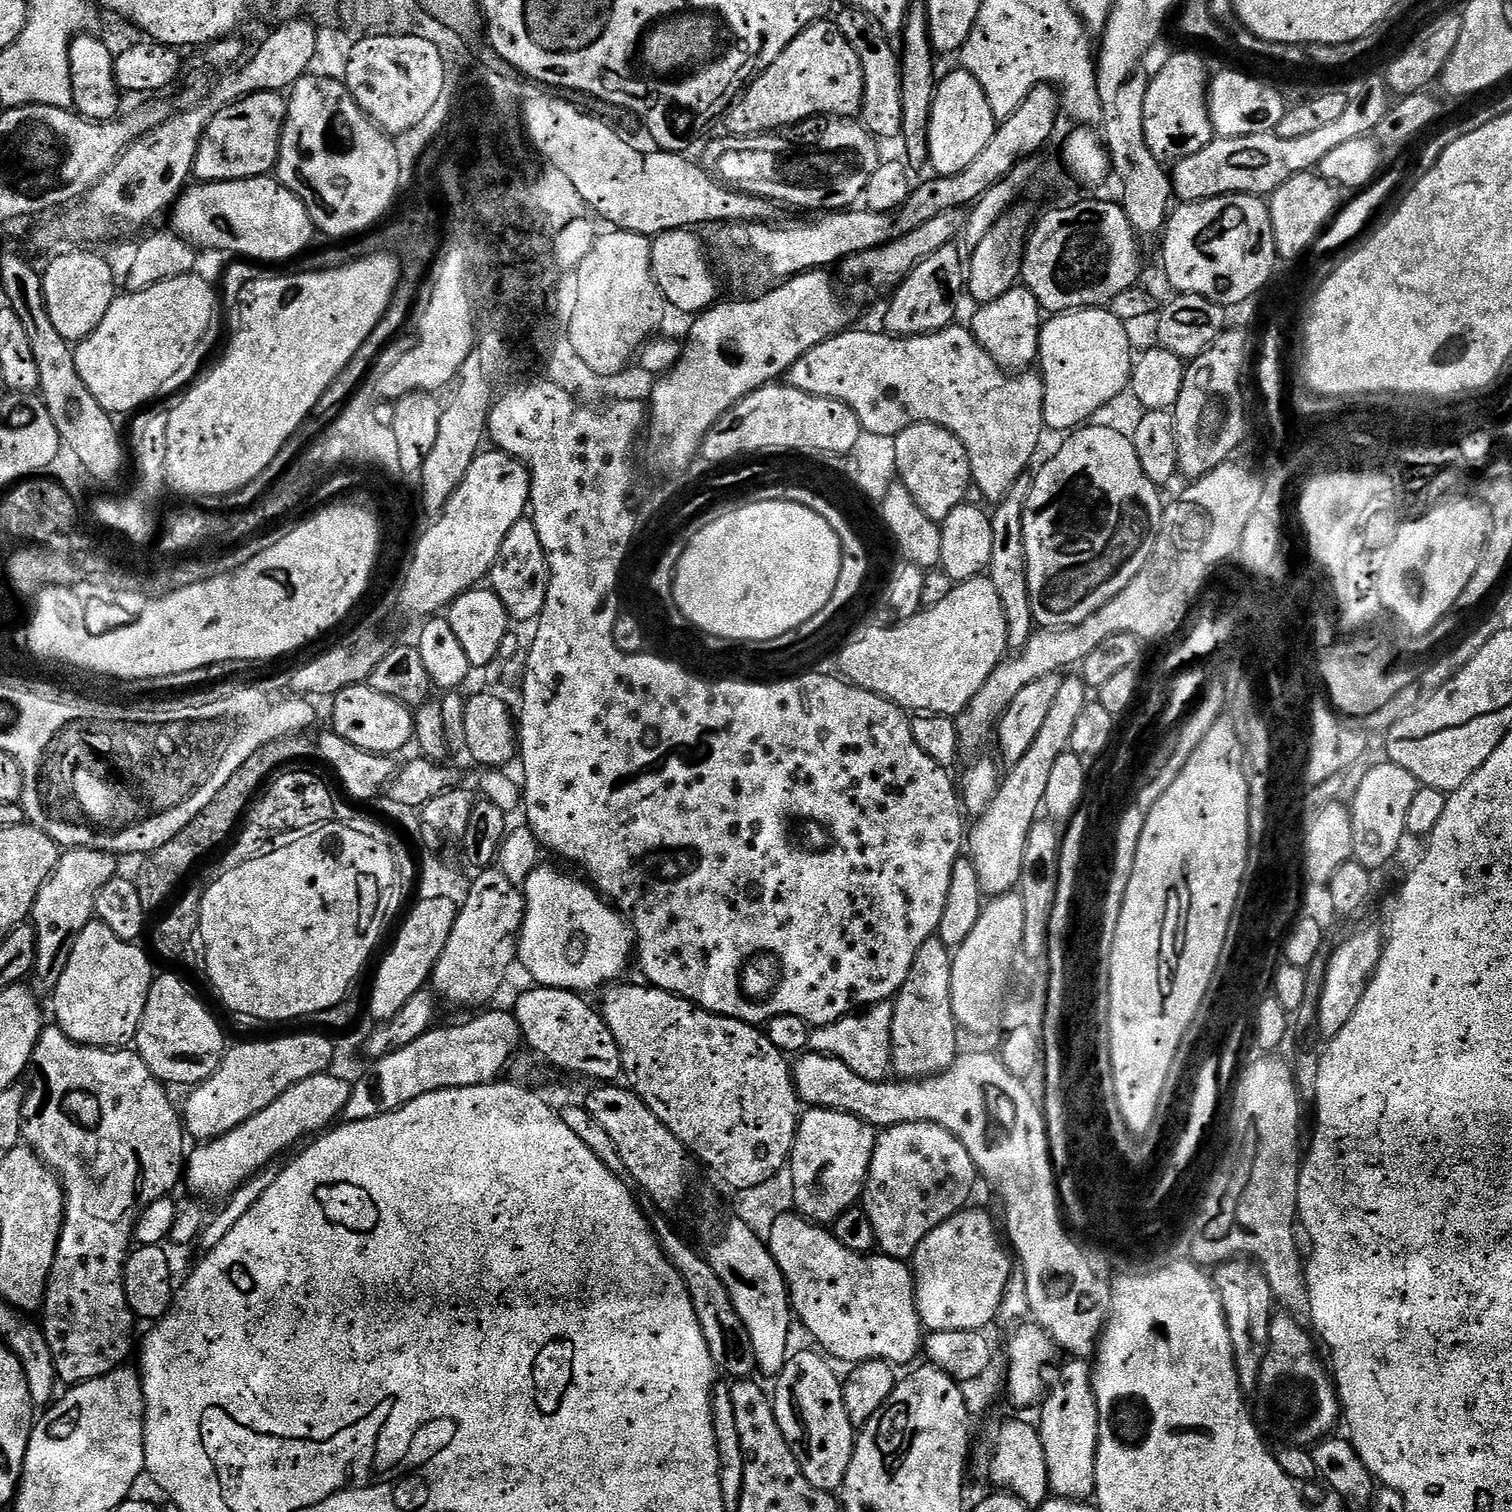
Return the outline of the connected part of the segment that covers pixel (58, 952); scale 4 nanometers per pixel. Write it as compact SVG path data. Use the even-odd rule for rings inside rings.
M69 848L61 851L56 870L41 886L32 904L30 923L36 930L36 964L30 973L30 987L37 994L51 994L56 990L58 978L66 966L67 951L73 938L90 923L96 910L96 895L106 882L117 875L117 857L110 852L89 848Z

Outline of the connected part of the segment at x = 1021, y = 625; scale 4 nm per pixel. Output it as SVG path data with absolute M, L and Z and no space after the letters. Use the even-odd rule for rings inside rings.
M1025 474L1018 478L1001 500L995 501L991 509L992 535L990 562L986 573L994 582L994 590L998 590L998 598L1002 598L1002 614L1006 616L1006 638L1008 647L1013 653L1020 652L1026 642L1030 642L1032 633L1037 627L1036 619L1030 606L1030 590L1028 589L1028 567L1026 566L1026 542L1022 530L1022 518L1026 510L1026 498L1032 489L1032 476Z

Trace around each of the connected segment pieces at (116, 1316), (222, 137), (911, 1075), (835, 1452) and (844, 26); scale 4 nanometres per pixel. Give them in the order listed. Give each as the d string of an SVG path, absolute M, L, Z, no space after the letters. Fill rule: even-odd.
M55 1026L45 1027L40 1033L38 1042L34 1046L32 1063L30 1065L30 1077L28 1088L24 1092L24 1105L20 1108L20 1135L23 1143L31 1148L36 1156L47 1168L58 1174L58 1179L64 1189L64 1224L60 1227L60 1241L56 1247L56 1257L52 1272L48 1276L48 1292L44 1295L42 1313L44 1312L44 1324L42 1331L49 1343L50 1354L53 1355L53 1366L56 1367L56 1375L65 1385L75 1386L86 1380L96 1380L99 1376L112 1372L121 1367L132 1348L132 1323L134 1317L128 1309L126 1294L124 1293L124 1264L128 1261L130 1245L134 1240L136 1220L140 1212L150 1206L158 1198L169 1195L176 1183L181 1183L186 1172L186 1148L184 1152L184 1140L186 1133L182 1123L181 1113L172 1105L168 1097L169 1089L161 1081L156 1079L142 1062L140 1055L134 1050L113 1050L110 1048L85 1048L83 1044L75 1044L66 1033Z
M255 92L214 114L200 139L192 176L200 182L217 184L223 180L249 180L252 176L269 175L276 167L286 108L281 93Z
M934 935L926 942L922 942L922 950L918 950L914 958L914 966L910 966L910 974L906 982L894 997L891 1071L897 1077L905 1080L923 1080L925 1076L937 1076L938 1073L945 1072L956 1060L958 1025L954 1011L951 1009L950 998L952 958L953 953L941 942L939 936Z
M793 1351L789 1355L779 1376L775 1377L776 1392L772 1396L772 1405L778 1426L782 1426L782 1434L806 1482L817 1490L836 1494L843 1489L846 1470L850 1470L858 1432L850 1422L850 1414L846 1414L841 1377L836 1377L831 1368L833 1365L819 1351L816 1352Z
M844 8L840 10L840 13L838 12L834 16L836 29L846 38L846 42L850 42L850 46L854 46L854 50L858 54L858 62L862 62L864 96L861 121L864 127L878 140L899 139L901 137L902 112L898 95L900 76L897 51L894 48L892 50L889 39L865 12L858 12L855 8Z

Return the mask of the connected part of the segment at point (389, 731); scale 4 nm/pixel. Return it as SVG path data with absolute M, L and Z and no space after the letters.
M371 683L355 684L331 697L332 724L331 731L336 732L346 742L372 752L376 756L392 756L403 750L414 740L414 712L407 704L394 698L386 698L386 694L378 694Z

